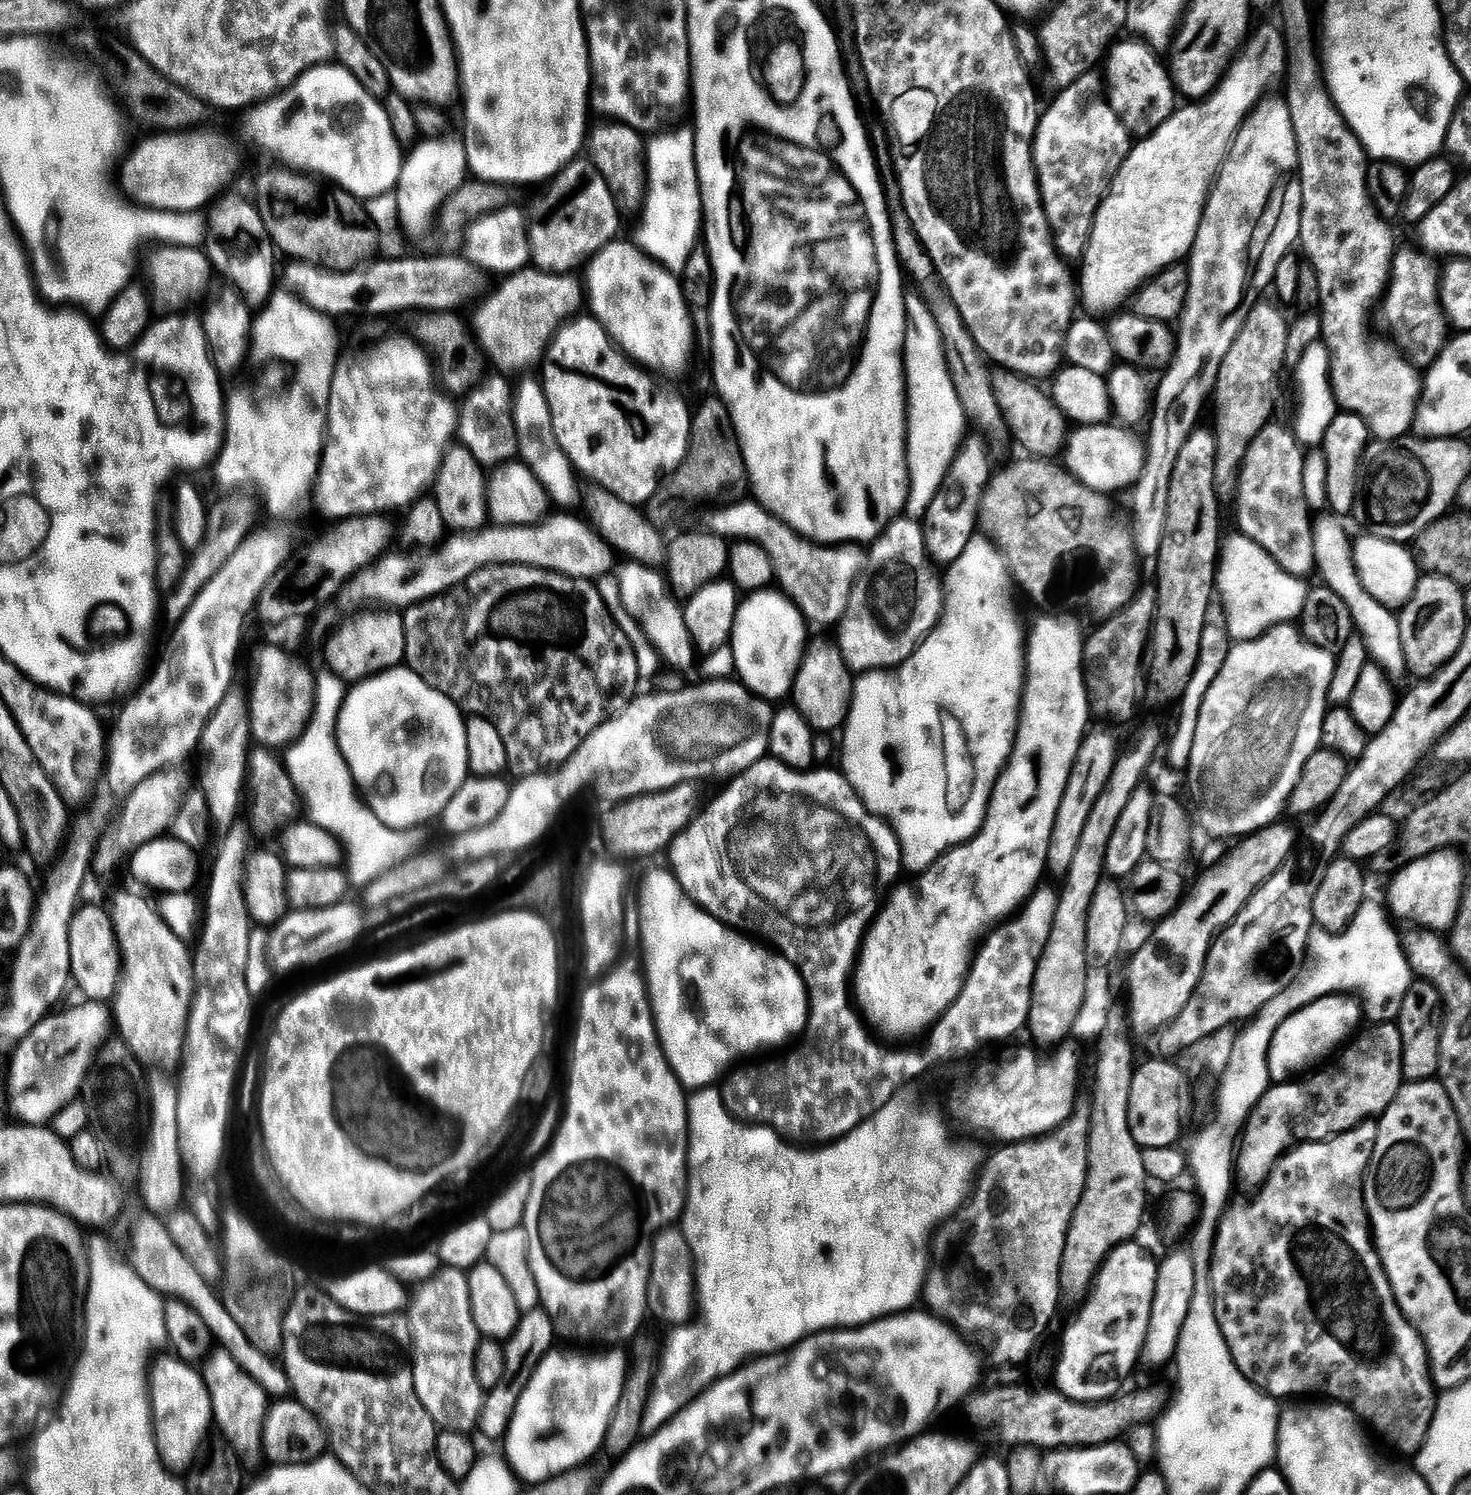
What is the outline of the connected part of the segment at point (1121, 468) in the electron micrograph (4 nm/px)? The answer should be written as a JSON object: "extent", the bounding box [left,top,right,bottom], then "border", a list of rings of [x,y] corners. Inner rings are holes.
{"extent":[1063,423,1145,494],"border":[[[1109,423],[1081,425],[1073,429],[1064,444],[1063,465],[1074,479],[1101,494],[1126,491],[1139,480],[1144,466],[1145,447],[1132,438],[1129,429]]]}

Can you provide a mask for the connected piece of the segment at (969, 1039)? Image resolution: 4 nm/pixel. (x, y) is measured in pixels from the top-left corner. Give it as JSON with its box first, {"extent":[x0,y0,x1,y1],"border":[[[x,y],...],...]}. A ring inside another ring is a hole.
{"extent":[947,886,1059,1049],"border":[[[1041,886],[1036,889],[1035,892],[1029,896],[1027,903],[1023,905],[1013,915],[1011,918],[1008,918],[1003,921],[999,926],[993,927],[991,931],[987,933],[983,937],[982,943],[984,945],[979,945],[978,951],[975,953],[974,959],[971,961],[968,976],[964,979],[964,989],[960,991],[959,997],[956,1001],[948,1008],[947,1015],[949,1017],[953,1016],[952,1020],[954,1023],[958,1024],[958,1030],[961,1033],[960,1040],[957,1041],[956,1046],[960,1049],[973,1049],[978,1048],[983,1049],[984,1044],[988,1044],[991,1040],[1004,1040],[1007,1036],[1016,1036],[1020,1031],[1025,1031],[1026,1025],[1029,1023],[1029,1016],[1032,1013],[1032,997],[1034,995],[1034,989],[1036,987],[1036,971],[1038,970],[1038,966],[1040,965],[1040,959],[1042,958],[1042,954],[1046,950],[1046,946],[1048,945],[1048,939],[1050,938],[1050,932],[1052,927],[1054,926],[1054,918],[1057,914],[1057,906],[1059,904],[1059,895],[1057,889],[1047,888],[1047,886]]]}

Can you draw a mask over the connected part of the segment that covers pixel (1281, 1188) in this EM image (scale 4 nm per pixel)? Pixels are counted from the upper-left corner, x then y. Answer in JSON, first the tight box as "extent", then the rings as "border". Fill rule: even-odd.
{"extent":[1208,1120,1437,1454],"border":[[[1364,1120],[1349,1132],[1338,1134],[1329,1140],[1319,1140],[1313,1144],[1297,1144],[1284,1153],[1272,1167],[1272,1171],[1259,1185],[1256,1201],[1253,1204],[1229,1203],[1223,1209],[1218,1221],[1212,1249],[1212,1270],[1208,1274],[1208,1285],[1212,1287],[1214,1314],[1218,1318],[1218,1335],[1226,1338],[1230,1354],[1238,1370],[1261,1392],[1283,1402],[1287,1396],[1300,1398],[1323,1398],[1328,1402],[1346,1405],[1355,1412],[1369,1429],[1380,1432],[1380,1436],[1392,1448],[1400,1452],[1415,1454],[1424,1445],[1426,1434],[1432,1425],[1432,1413],[1436,1410],[1437,1397],[1432,1396],[1434,1385],[1428,1370],[1428,1352],[1420,1335],[1413,1330],[1412,1323],[1400,1313],[1388,1276],[1376,1252],[1372,1229],[1368,1223],[1368,1213],[1364,1211],[1364,1176],[1368,1173],[1370,1158],[1378,1142],[1379,1123]]]}

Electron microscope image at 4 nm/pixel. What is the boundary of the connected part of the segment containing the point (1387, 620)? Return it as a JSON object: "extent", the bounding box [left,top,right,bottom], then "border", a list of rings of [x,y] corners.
{"extent":[1313,517,1409,684],"border":[[[1319,517],[1313,523],[1313,544],[1317,573],[1325,579],[1325,587],[1328,587],[1346,604],[1351,612],[1353,627],[1360,640],[1367,648],[1369,659],[1381,669],[1389,683],[1396,684],[1409,675],[1408,663],[1402,650],[1401,626],[1399,617],[1384,604],[1366,591],[1361,579],[1356,576],[1356,567],[1353,562],[1351,539],[1348,540],[1346,530],[1342,526],[1335,526],[1326,519]]]}

